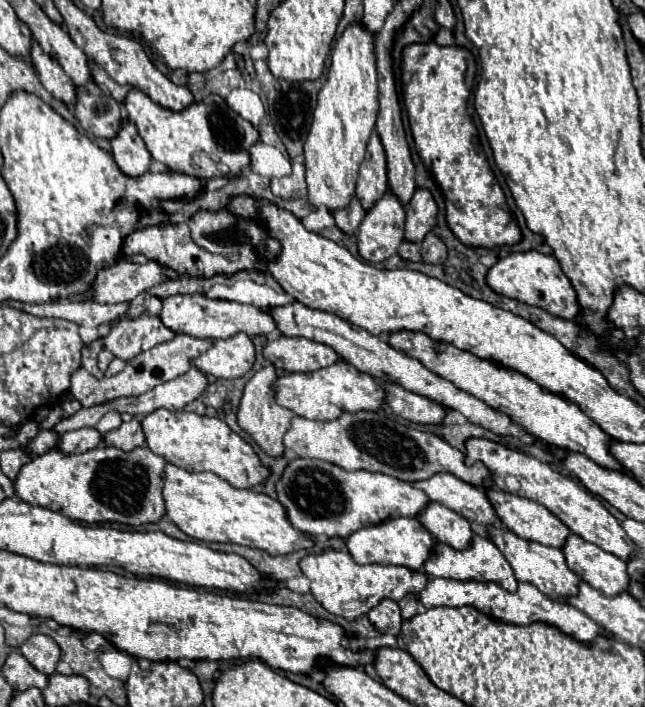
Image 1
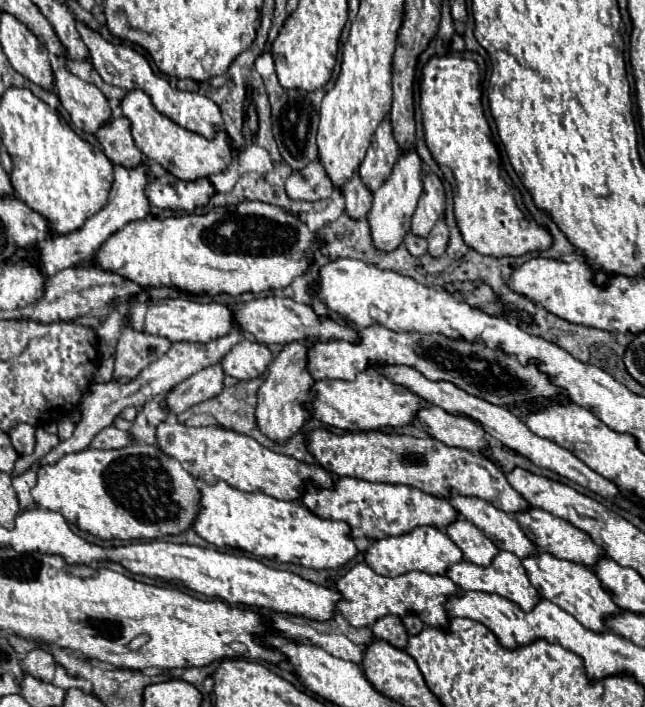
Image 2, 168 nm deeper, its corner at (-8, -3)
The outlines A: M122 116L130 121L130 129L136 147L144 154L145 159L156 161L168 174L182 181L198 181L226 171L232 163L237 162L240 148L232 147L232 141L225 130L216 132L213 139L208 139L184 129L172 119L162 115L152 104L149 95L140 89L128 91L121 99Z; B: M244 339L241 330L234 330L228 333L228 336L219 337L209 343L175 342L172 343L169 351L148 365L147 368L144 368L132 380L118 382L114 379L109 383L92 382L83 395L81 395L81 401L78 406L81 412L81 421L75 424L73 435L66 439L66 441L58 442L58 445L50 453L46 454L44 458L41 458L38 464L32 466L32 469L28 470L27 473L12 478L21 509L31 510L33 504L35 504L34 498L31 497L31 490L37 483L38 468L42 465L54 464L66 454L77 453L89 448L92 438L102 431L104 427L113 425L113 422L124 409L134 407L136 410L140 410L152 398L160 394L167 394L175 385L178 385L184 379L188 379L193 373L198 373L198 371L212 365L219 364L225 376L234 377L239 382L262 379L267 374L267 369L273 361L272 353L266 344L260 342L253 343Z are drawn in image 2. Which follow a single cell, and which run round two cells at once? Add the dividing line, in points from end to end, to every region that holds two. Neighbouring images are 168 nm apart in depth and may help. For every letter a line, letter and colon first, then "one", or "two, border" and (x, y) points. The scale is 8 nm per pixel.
A: one
B: two, border (243, 340), (238, 342), (219, 363)

